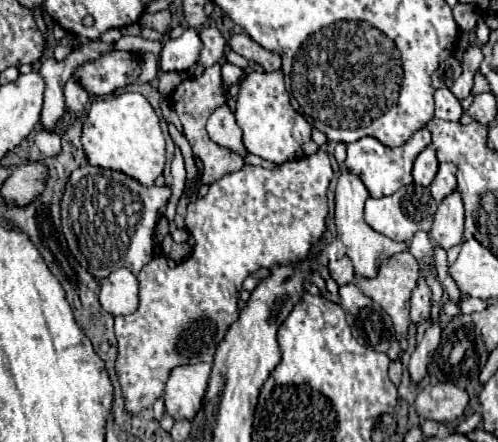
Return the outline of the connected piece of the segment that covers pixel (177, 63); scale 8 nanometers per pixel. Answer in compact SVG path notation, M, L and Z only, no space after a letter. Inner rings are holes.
M187 28L179 38L167 38L161 50L159 66L163 72L183 72L189 70L199 60L203 42L199 40L199 30Z

